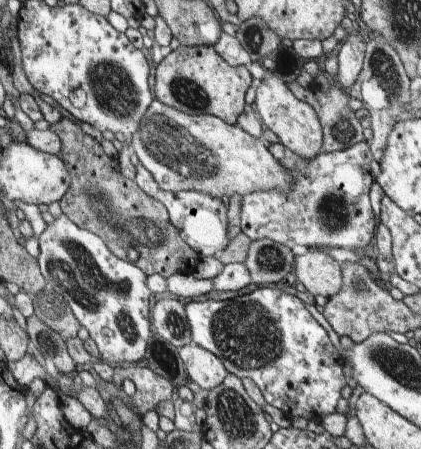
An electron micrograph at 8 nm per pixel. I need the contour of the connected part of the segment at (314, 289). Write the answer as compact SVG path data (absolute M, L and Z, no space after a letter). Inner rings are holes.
M312 250L293 259L296 282L303 283L311 295L330 298L342 288L342 265L327 253Z

